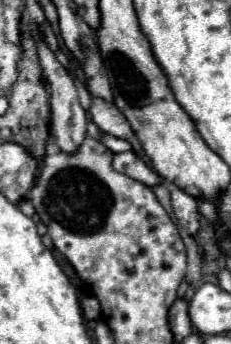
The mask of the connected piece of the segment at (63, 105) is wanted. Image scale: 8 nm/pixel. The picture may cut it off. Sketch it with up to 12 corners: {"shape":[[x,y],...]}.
{"shape":[[41,34],[39,64],[51,90],[51,128],[61,152],[87,136],[87,112],[75,84]]}

